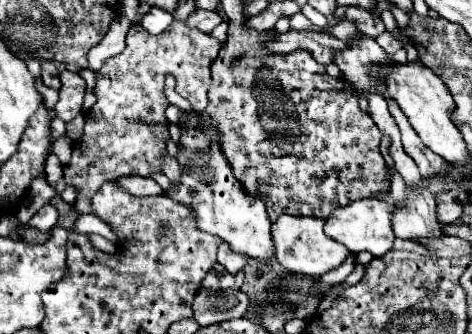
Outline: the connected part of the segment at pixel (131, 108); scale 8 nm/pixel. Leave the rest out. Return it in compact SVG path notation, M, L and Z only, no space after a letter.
M173 20L163 34L151 36L141 28L133 28L127 34L127 48L105 60L97 72L97 104L91 112L85 114L85 134L79 142L73 144L73 154L69 164L63 168L63 178L67 184L73 184L73 174L139 174L149 176L161 170L161 156L165 152L165 140L169 138L165 110L169 106L163 94L163 82L167 74L173 74L177 80L177 92L186 98L197 113L207 108L207 90L211 84L211 62L217 58L221 42L213 36L189 28L183 20Z

